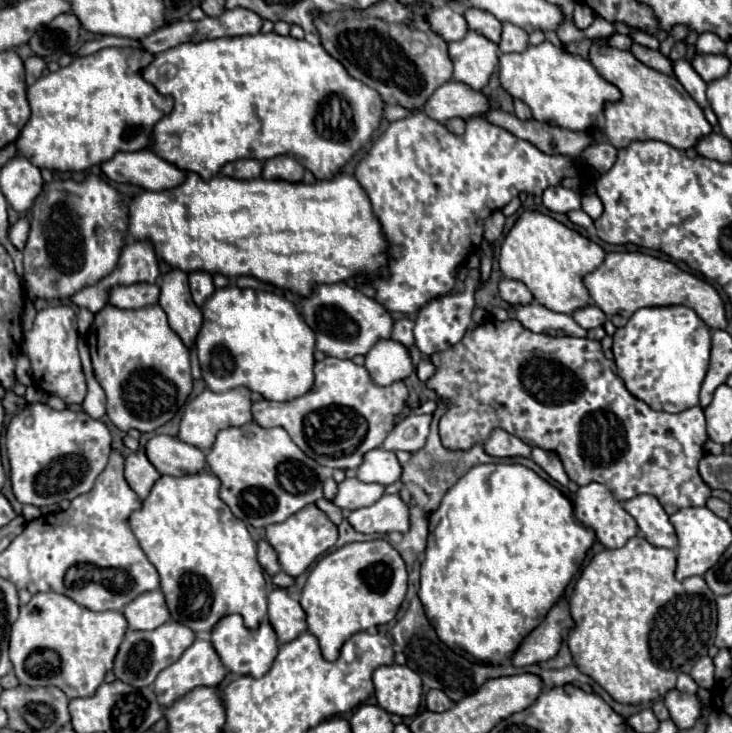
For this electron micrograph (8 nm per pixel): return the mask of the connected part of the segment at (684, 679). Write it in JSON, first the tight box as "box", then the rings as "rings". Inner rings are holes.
{"box":[677,673,699,695],"rings":[[[685,673],[685,675],[679,675],[679,679],[677,679],[677,689],[683,691],[683,693],[691,693],[691,695],[693,695],[693,693],[697,693],[699,687],[697,687],[697,683]]]}

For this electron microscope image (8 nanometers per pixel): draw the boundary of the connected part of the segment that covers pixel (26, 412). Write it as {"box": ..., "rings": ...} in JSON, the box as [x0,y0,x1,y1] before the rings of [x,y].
{"box":[5,403,111,507],"rings":[[[31,403],[15,415],[5,433],[11,487],[21,503],[49,507],[87,493],[105,469],[111,453],[109,429],[83,411],[55,411],[45,403]]]}

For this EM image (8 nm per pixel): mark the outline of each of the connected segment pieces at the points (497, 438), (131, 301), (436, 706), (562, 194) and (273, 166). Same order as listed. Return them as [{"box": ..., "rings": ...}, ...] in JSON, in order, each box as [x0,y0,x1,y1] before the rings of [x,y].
[{"box":[483,429,531,457],"rings":[[[493,429],[487,441],[483,443],[485,453],[493,457],[529,457],[531,447],[517,439],[515,435],[509,435],[505,429]]]},{"box":[109,283,159,309],"rings":[[[139,283],[139,285],[119,285],[109,293],[109,303],[119,309],[139,309],[147,305],[155,305],[159,301],[159,285]]]},{"box":[425,691,453,713],"rings":[[[429,691],[425,695],[425,703],[427,703],[429,711],[437,711],[437,713],[447,711],[453,705],[453,701],[443,691]]]},{"box":[543,185,581,213],"rings":[[[563,185],[549,187],[543,193],[543,205],[555,213],[567,213],[573,209],[581,209],[581,195],[577,195],[575,191],[567,189]]]},{"box":[263,155,305,183],"rings":[[[289,155],[273,157],[273,159],[265,161],[265,165],[263,165],[265,179],[281,179],[287,183],[299,183],[299,181],[303,181],[303,173],[305,173],[305,169]]]}]

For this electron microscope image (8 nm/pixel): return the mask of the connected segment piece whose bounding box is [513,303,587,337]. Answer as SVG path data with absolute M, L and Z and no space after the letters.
M539 303L523 305L513 315L525 329L533 333L547 333L547 335L573 335L573 337L587 337L587 331L575 323L571 315L551 311Z

